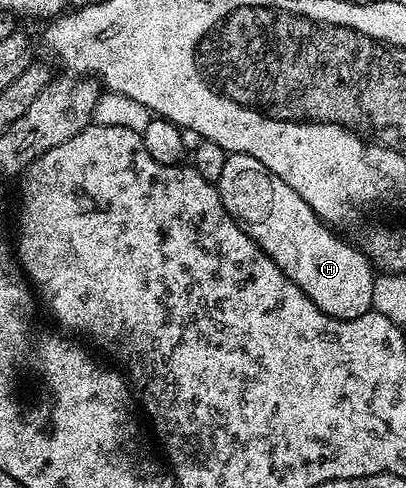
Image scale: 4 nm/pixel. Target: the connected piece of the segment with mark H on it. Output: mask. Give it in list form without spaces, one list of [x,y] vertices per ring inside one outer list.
[[[227,154],[224,160],[224,173],[216,183],[218,194],[224,208],[236,220],[238,227],[244,231],[261,248],[266,255],[324,312],[333,318],[359,318],[372,310],[372,284],[376,277],[375,267],[357,245],[349,246],[342,238],[333,234],[331,227],[319,218],[318,213],[304,201],[280,176],[276,176],[260,160],[252,160],[247,154]]]

